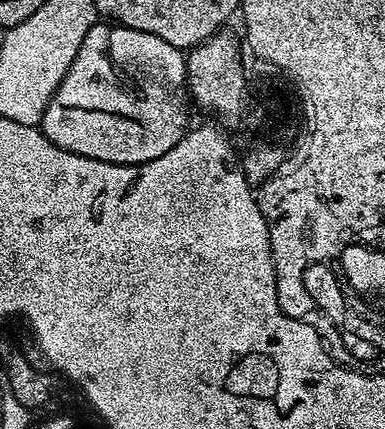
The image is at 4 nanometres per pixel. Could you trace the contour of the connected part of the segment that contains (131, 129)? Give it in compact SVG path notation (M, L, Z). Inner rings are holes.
M96 22L89 30L89 34L85 34L85 42L81 42L81 50L77 50L77 58L73 58L61 86L57 86L43 115L41 127L43 135L49 138L49 142L53 142L61 150L69 150L73 154L81 154L85 158L97 158L101 162L144 164L153 162L153 158L161 158L161 154L173 150L173 146L177 146L177 142L181 142L181 138L189 131L187 104L189 105L187 61L180 49L169 46L169 42L165 42L165 38L157 38L157 34L145 34L145 30L133 30L114 22Z

